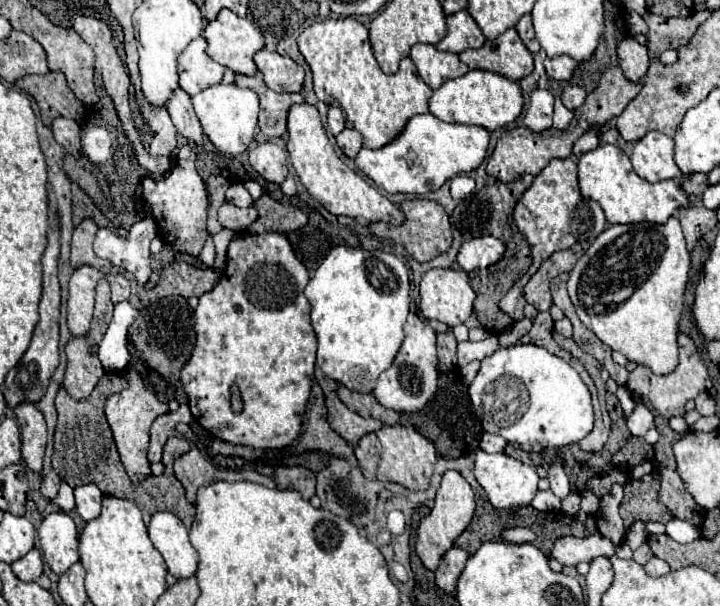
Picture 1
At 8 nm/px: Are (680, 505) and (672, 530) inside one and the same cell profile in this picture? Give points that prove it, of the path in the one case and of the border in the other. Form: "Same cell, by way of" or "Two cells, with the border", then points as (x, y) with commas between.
Two cells, with the border (672, 517), (675, 517), (676, 519), (686, 520), (687, 522), (693, 524), (693, 526), (698, 526), (701, 528)

